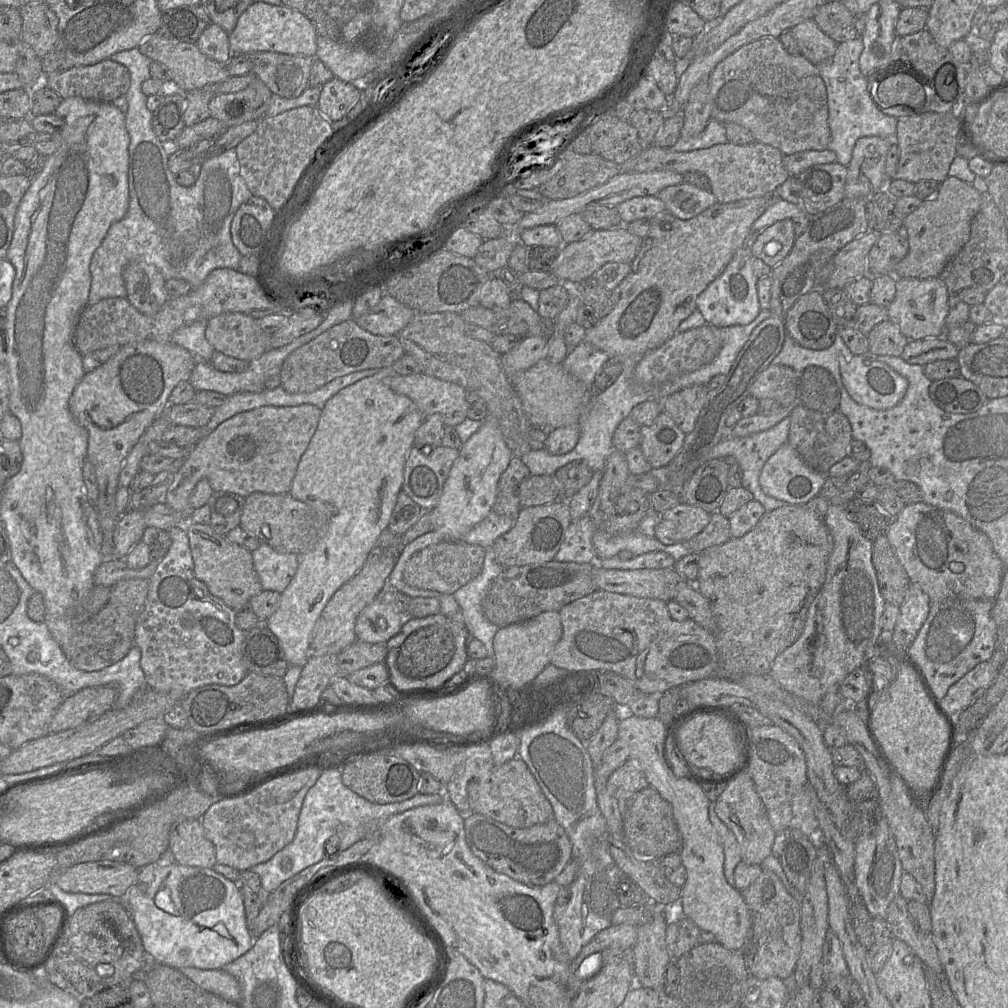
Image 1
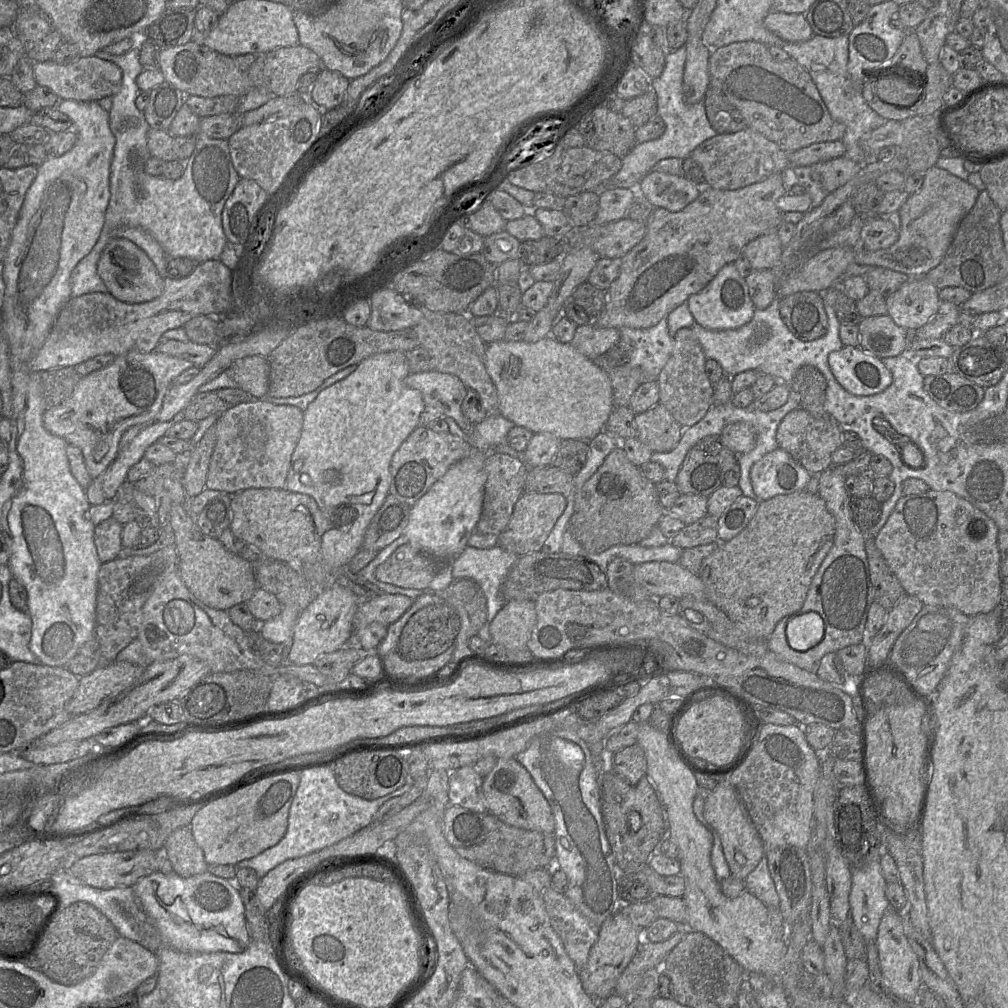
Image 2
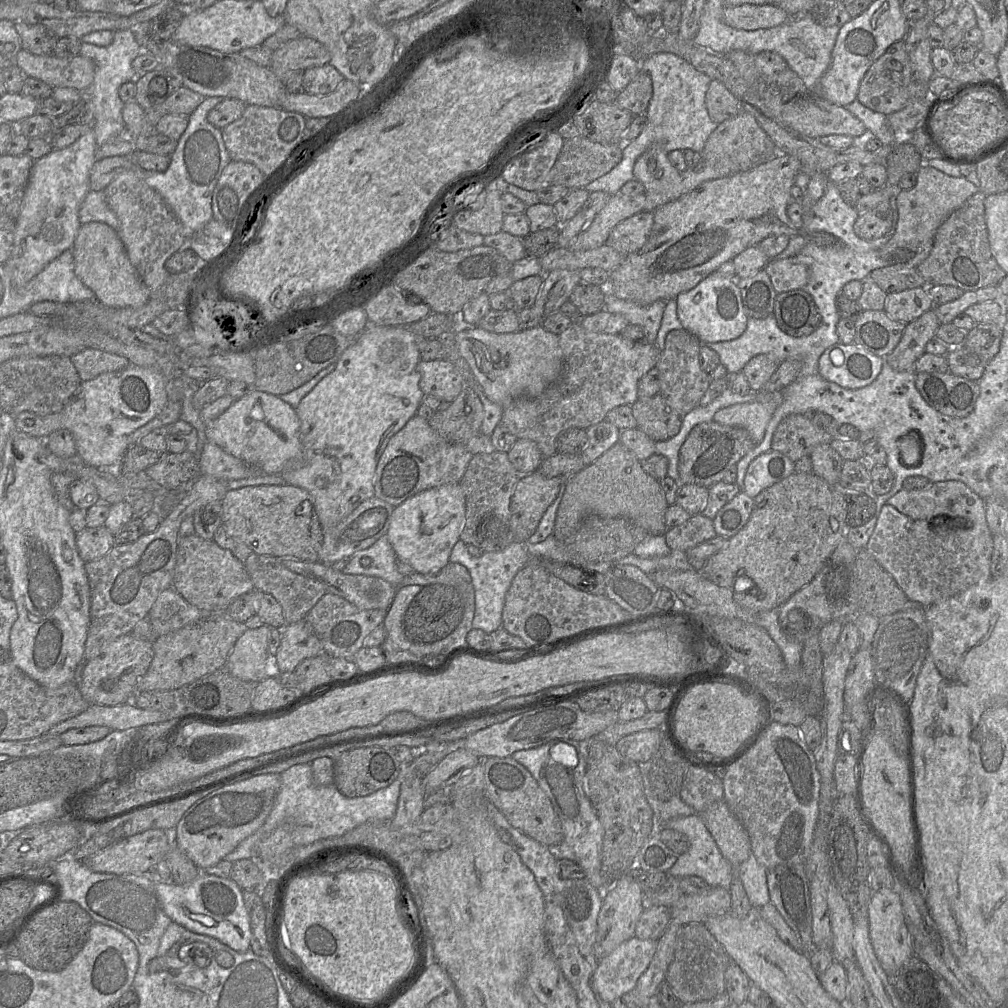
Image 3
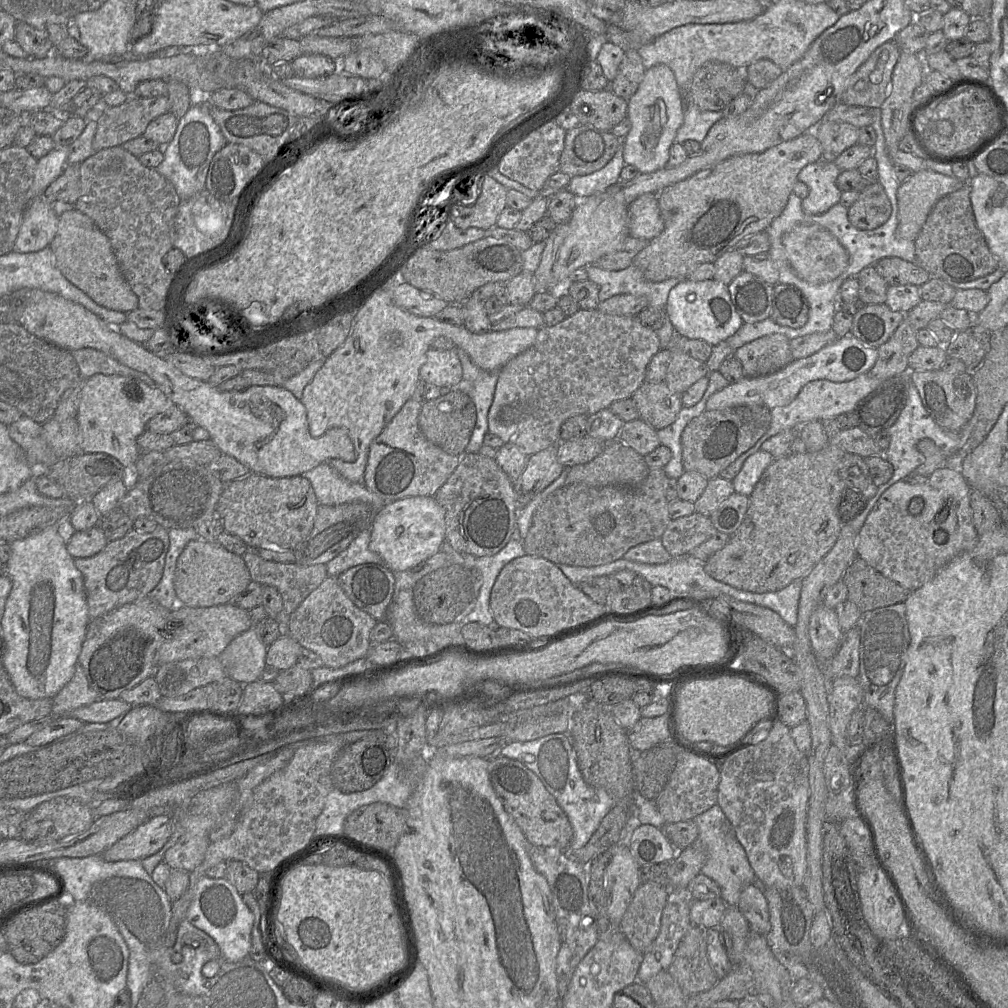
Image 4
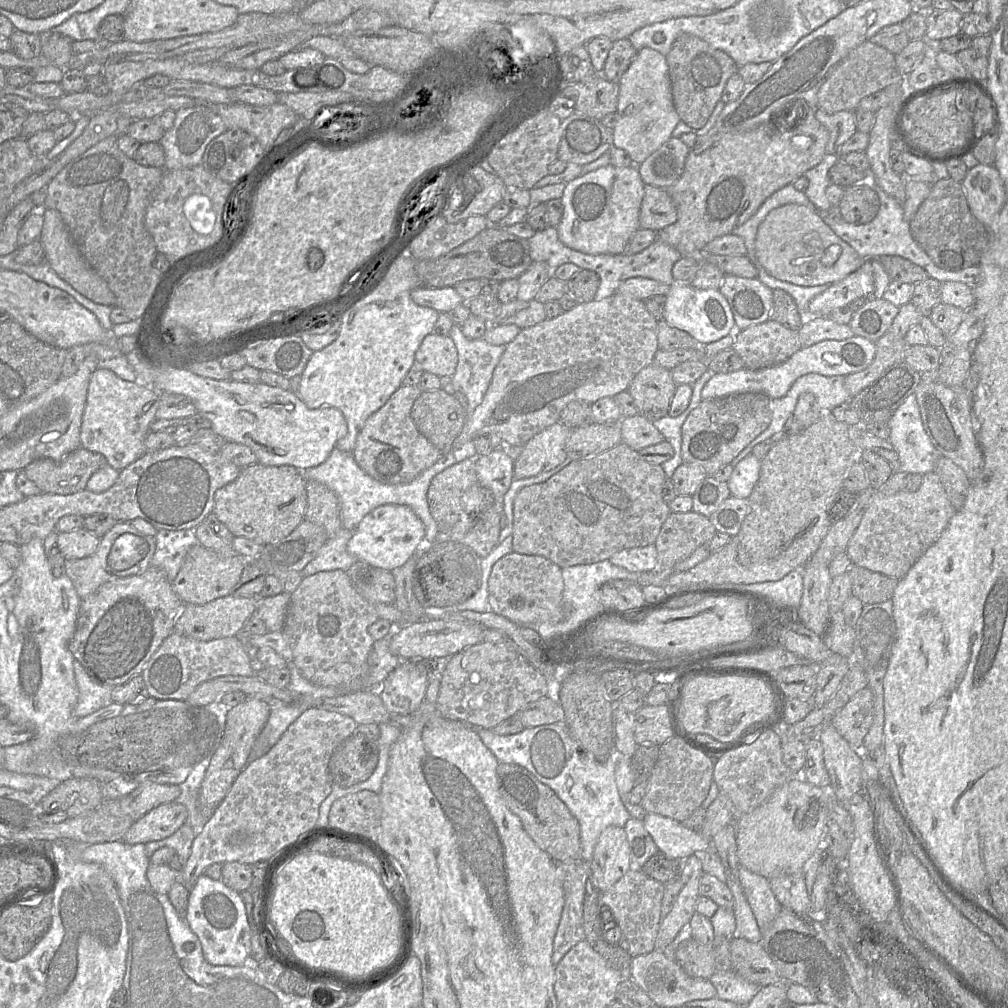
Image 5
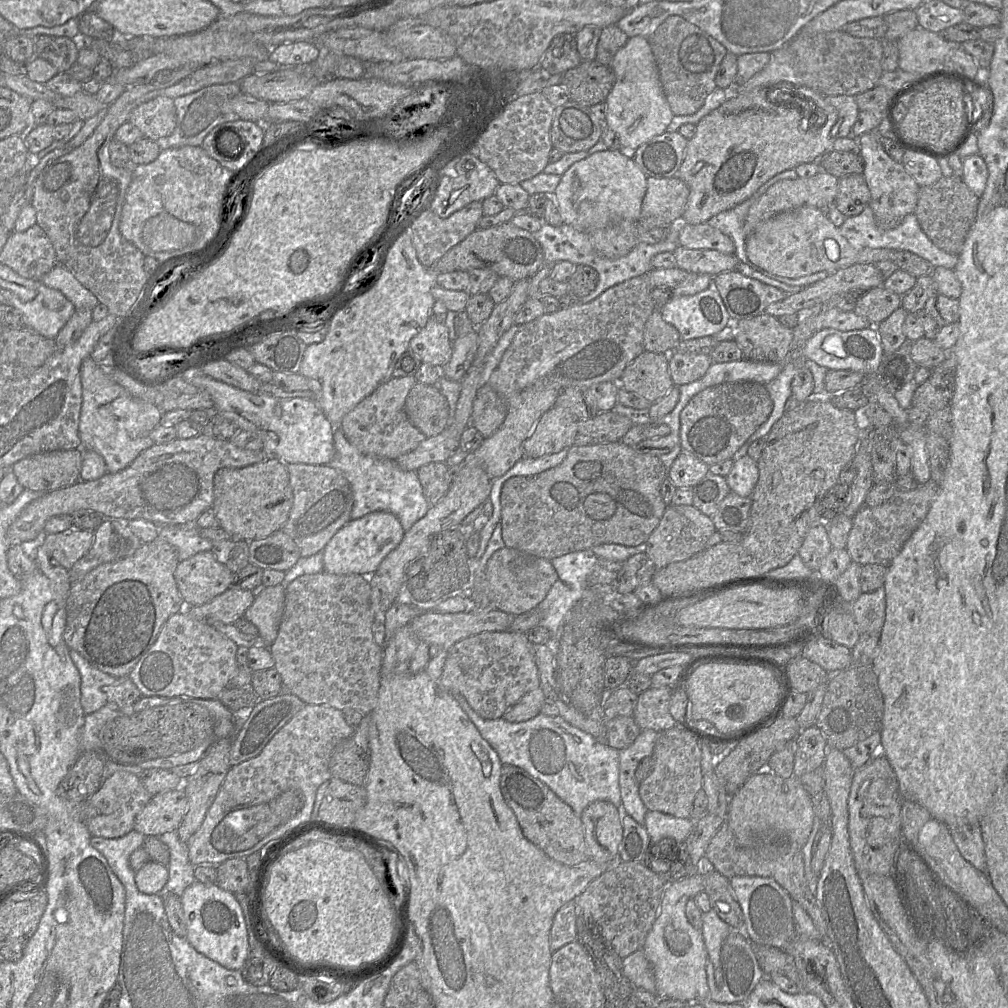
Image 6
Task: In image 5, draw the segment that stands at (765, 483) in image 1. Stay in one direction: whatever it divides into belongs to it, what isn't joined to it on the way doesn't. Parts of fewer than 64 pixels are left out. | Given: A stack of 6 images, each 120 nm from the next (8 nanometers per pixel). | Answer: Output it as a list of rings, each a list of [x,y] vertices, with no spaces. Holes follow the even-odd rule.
[[[748,454],[733,469],[727,481],[730,494],[737,498],[748,499],[757,481],[761,470],[761,460],[753,454]]]

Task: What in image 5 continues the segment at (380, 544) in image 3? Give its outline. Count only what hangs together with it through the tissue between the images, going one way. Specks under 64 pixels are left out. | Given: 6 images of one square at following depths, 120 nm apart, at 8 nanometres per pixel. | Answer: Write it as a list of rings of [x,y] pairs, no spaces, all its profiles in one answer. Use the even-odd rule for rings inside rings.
[[[342,528],[323,545],[316,556],[300,571],[307,577],[322,571],[347,571],[358,560],[349,553],[348,543],[354,530]]]

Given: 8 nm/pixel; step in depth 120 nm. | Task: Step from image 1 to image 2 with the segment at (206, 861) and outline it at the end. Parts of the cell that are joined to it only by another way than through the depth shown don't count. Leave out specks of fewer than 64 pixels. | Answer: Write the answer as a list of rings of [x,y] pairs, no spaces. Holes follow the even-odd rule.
[[[189,826],[173,831],[165,841],[163,855],[171,862],[173,872],[182,877],[205,873],[208,864]]]

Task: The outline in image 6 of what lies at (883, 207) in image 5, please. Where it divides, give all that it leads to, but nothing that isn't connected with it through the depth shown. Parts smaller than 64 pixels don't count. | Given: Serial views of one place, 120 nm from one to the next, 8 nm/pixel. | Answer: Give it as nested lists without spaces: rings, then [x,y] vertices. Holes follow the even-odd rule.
[[[868,206],[856,216],[846,217],[843,224],[838,227],[839,232],[855,249],[864,248],[889,248],[899,251],[912,252],[926,260],[934,267],[942,266],[948,269],[954,269],[958,256],[949,254],[938,248],[923,232],[914,213],[911,213],[894,228],[883,229],[875,221],[873,210]]]

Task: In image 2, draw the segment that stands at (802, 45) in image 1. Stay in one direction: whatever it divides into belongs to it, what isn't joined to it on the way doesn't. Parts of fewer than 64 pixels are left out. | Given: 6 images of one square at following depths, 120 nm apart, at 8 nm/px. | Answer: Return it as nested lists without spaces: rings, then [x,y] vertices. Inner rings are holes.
[[[769,12],[763,22],[770,32],[789,42],[807,41],[814,35],[804,14]]]

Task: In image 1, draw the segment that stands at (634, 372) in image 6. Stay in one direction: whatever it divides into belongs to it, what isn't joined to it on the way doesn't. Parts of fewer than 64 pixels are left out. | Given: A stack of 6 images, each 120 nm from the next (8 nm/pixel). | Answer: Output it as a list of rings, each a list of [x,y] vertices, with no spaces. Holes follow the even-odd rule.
[[[661,411],[649,426],[641,426],[639,447],[652,468],[667,466],[681,450],[686,434]]]

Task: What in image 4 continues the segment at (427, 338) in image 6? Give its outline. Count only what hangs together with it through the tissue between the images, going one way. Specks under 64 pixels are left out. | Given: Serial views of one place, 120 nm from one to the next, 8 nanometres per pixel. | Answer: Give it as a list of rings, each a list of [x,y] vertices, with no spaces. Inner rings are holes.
[[[430,348],[426,353],[426,361],[420,368],[419,379],[440,388],[456,389],[462,378],[462,365],[457,348],[437,350]]]

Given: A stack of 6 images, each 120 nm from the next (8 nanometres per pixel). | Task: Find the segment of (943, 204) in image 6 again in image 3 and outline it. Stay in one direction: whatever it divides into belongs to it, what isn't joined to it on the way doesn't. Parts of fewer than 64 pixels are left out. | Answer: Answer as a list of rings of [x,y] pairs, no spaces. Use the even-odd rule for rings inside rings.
[[[982,191],[976,192],[938,228],[929,256],[917,266],[926,286],[949,285],[969,292],[996,286],[1007,275],[990,249],[985,220],[985,198]]]

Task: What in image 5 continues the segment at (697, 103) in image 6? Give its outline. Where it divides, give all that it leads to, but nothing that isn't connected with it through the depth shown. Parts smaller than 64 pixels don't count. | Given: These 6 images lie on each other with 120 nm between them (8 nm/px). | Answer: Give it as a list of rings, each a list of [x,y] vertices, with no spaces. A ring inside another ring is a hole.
[[[681,34],[665,56],[669,67],[672,100],[680,120],[688,126],[702,128],[715,105],[721,100],[728,79],[738,72],[739,66],[725,52],[692,34]]]

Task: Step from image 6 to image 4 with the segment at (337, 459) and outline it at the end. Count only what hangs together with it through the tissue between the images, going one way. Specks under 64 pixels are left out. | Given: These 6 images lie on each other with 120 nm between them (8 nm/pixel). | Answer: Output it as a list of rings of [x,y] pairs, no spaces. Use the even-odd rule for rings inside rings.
[[[326,462],[306,471],[303,476],[309,480],[319,505],[333,506],[360,501],[381,508],[386,504],[364,483],[348,481]]]

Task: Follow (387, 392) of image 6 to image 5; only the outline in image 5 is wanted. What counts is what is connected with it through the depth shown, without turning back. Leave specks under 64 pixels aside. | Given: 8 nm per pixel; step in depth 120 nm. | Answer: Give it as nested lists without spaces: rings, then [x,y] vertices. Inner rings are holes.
[[[400,386],[388,401],[366,420],[357,436],[352,455],[359,467],[380,483],[393,485],[410,482],[432,467],[443,455],[439,449],[418,431],[411,418],[411,408],[421,393],[418,386]]]

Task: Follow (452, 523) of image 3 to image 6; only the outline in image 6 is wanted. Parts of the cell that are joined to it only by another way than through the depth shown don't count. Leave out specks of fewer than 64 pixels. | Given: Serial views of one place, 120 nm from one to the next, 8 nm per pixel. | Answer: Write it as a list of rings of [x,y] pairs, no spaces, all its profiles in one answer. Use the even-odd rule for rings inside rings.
[[[375,511],[361,518],[351,519],[324,547],[323,572],[331,574],[372,575],[382,560],[401,542],[405,530],[398,518],[390,512]]]

